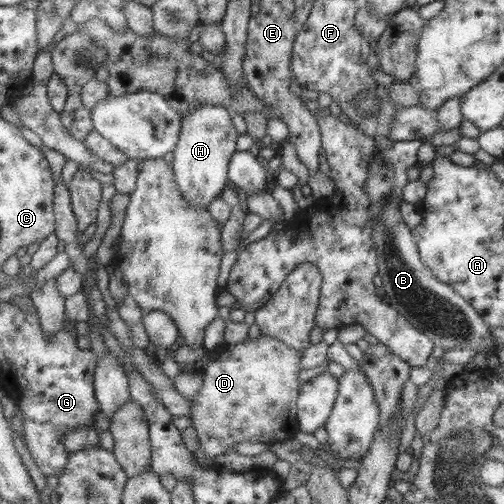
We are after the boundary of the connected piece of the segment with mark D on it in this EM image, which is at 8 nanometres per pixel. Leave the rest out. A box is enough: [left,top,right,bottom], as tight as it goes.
[189,335,301,459]

